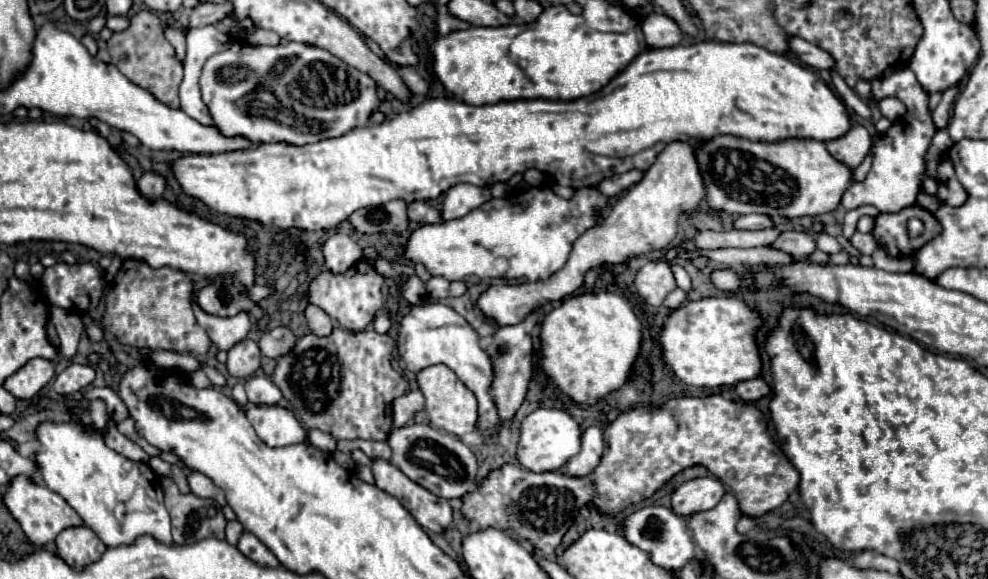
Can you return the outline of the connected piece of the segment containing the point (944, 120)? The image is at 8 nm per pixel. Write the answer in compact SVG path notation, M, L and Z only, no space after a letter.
M958 84L952 86L952 88L948 88L948 90L944 92L944 96L942 96L942 102L934 108L932 118L934 118L934 126L936 126L938 130L942 130L942 128L948 126L948 122L950 122L950 110L952 110L952 104L954 104L954 98L956 98L958 90L960 90Z

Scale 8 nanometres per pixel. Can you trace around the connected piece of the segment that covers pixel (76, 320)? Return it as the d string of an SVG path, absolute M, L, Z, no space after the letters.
M52 308L50 310L50 322L56 326L56 332L60 338L60 354L66 360L72 360L76 356L76 350L78 350L80 334L84 332L82 318L76 312Z

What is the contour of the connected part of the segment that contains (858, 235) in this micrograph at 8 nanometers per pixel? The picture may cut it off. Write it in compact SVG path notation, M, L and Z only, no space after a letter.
M854 232L850 242L862 254L872 254L876 250L876 246L878 246L878 242L876 242L876 238L872 234L862 234L862 232Z

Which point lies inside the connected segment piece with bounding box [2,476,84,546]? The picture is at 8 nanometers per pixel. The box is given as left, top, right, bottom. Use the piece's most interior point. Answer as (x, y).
(43, 513)

